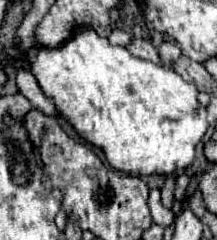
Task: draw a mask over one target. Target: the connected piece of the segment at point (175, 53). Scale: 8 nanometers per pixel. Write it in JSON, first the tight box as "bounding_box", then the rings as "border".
{"bounding_box":[158,42,182,64],"border":[[[168,42],[158,48],[158,54],[160,54],[162,62],[166,62],[166,64],[172,64],[172,62],[176,62],[176,58],[182,58],[178,44],[168,44]]]}

